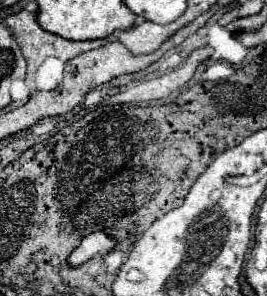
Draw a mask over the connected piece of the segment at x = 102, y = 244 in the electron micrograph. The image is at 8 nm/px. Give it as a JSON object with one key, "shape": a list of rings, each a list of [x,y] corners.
{"shape":[[[103,232],[89,234],[89,236],[83,238],[81,246],[77,246],[77,248],[73,250],[73,254],[69,256],[69,264],[71,264],[71,266],[79,266],[79,264],[83,264],[85,260],[93,258],[95,254],[105,254],[105,252],[109,252],[111,248],[115,248],[115,244],[117,244],[117,242],[115,242],[113,238],[109,238],[107,234],[103,234]]]}

